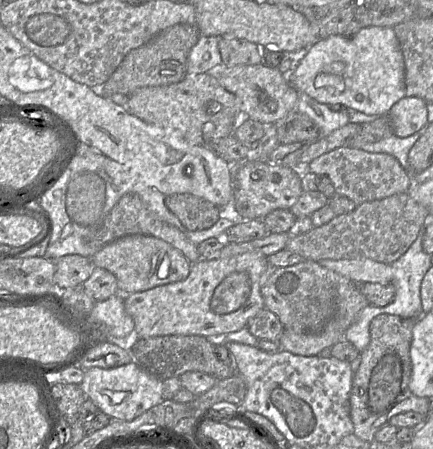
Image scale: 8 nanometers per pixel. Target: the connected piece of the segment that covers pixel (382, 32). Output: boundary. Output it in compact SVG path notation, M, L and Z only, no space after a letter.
M371 26L350 37L332 35L310 46L287 75L288 82L298 91L328 106L341 105L367 115L388 115L391 107L406 97L405 63L393 28Z

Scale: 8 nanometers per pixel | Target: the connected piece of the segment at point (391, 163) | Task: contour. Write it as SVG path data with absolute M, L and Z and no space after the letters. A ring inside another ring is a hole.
M349 147L335 148L320 155L306 165L305 171L313 176L327 176L334 186L335 194L349 198L356 205L408 192L412 187L411 174L395 157Z

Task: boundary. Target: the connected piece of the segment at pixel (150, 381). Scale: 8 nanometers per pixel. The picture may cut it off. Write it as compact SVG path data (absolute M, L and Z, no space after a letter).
M133 361L115 368L84 370L80 388L101 411L117 420L132 420L165 399L163 380L150 375Z

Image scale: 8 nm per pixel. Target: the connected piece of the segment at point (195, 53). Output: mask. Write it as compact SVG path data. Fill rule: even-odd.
M200 35L197 43L188 54L187 74L208 73L221 65L218 38L216 36Z

